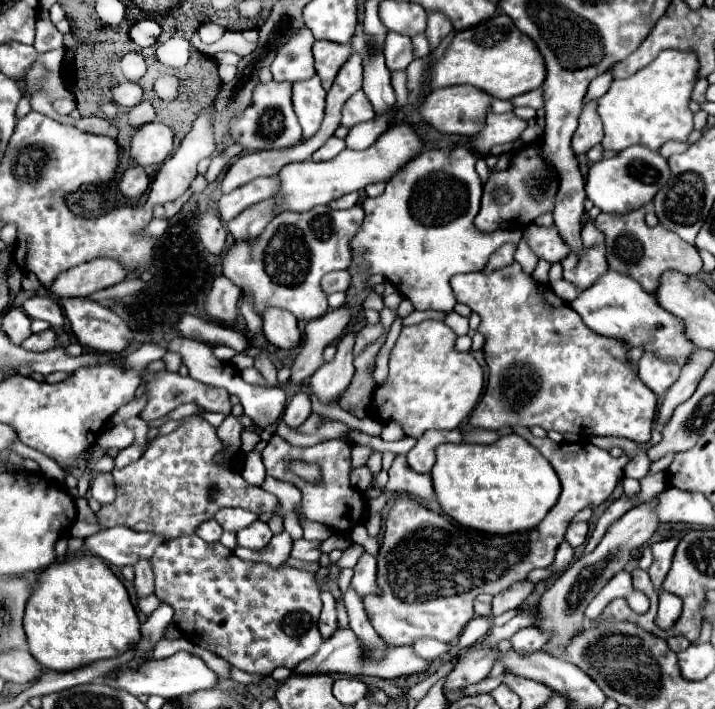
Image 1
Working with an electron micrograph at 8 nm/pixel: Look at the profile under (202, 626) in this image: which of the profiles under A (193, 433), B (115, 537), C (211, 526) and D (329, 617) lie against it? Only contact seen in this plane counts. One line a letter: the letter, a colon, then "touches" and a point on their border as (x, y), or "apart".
A: touches (180, 535)
B: touches (156, 549)
C: touches (205, 539)
D: touches (319, 616)

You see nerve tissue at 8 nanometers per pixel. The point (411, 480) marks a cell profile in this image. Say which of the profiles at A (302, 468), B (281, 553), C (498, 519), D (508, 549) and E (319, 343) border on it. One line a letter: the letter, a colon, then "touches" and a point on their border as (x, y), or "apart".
A: apart
B: apart
C: touches (433, 487)
D: touches (412, 497)
E: apart

